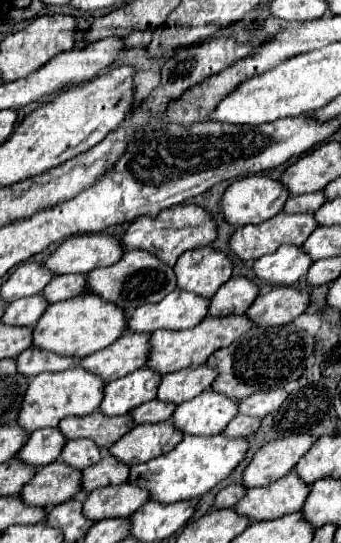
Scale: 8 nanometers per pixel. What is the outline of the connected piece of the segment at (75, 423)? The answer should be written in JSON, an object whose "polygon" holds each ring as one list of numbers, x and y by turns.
{"polygon":[[94,411,92,415,84,417,66,417,58,427,62,433,66,433,66,439,86,437,96,441,100,447,110,447,134,427,134,419,118,419]]}

